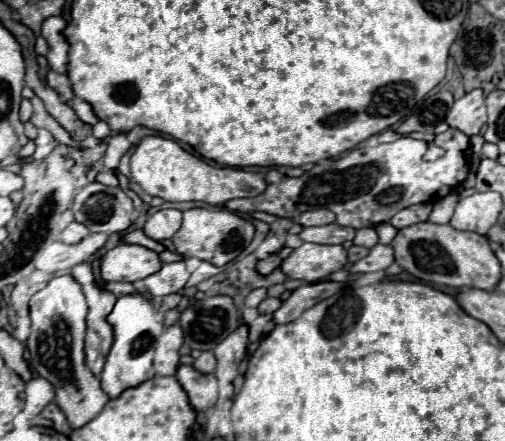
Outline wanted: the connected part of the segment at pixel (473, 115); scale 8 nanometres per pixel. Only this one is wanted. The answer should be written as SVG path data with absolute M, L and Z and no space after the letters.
M477 88L467 92L463 98L459 98L445 120L451 128L461 130L463 134L479 134L483 120L487 120L483 90Z

